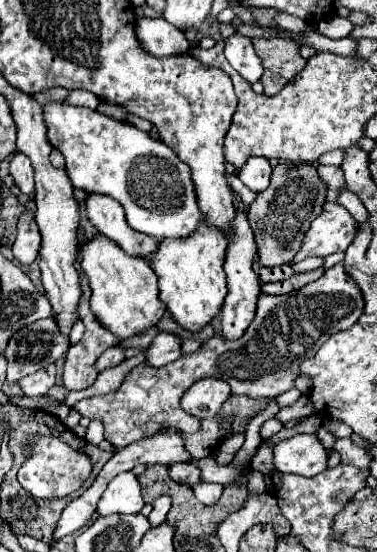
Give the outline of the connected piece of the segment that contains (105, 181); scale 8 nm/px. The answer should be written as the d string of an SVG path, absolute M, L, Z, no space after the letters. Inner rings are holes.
M49 102L43 106L43 116L47 124L47 138L49 142L61 150L65 156L65 172L69 174L75 188L81 188L89 194L105 194L117 200L123 210L127 224L143 234L163 238L187 238L197 230L201 212L197 210L197 198L189 174L189 166L185 166L169 146L151 138L147 132L141 132L125 122L117 122L97 110L89 108L75 108L63 102Z

